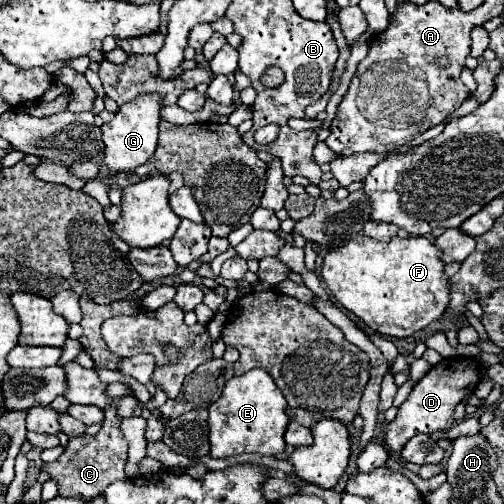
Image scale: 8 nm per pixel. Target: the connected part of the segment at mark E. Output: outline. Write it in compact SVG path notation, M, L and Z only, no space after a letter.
M254 368L242 376L234 376L226 382L224 394L210 404L210 456L228 458L242 452L276 456L286 448L284 432L288 422L284 394L266 370Z

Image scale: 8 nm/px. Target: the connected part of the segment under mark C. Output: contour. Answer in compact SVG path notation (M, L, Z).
M106 408L106 418L102 430L94 436L78 436L70 438L68 448L60 456L60 460L44 464L42 468L54 478L60 488L60 496L76 496L84 500L92 500L100 496L112 482L126 478L124 464L126 464L126 450L128 442L118 428L120 418L116 416L114 408Z

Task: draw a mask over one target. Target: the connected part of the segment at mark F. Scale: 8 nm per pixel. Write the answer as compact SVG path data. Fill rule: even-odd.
M358 234L350 242L342 244L340 248L328 252L322 262L322 280L328 288L328 292L356 318L364 322L370 330L382 336L394 336L394 338L406 338L414 332L426 328L430 322L438 320L448 302L450 302L450 286L448 278L444 278L444 264L440 260L440 254L436 244L428 238L392 238L390 242L376 242L374 238L368 238L364 234Z

